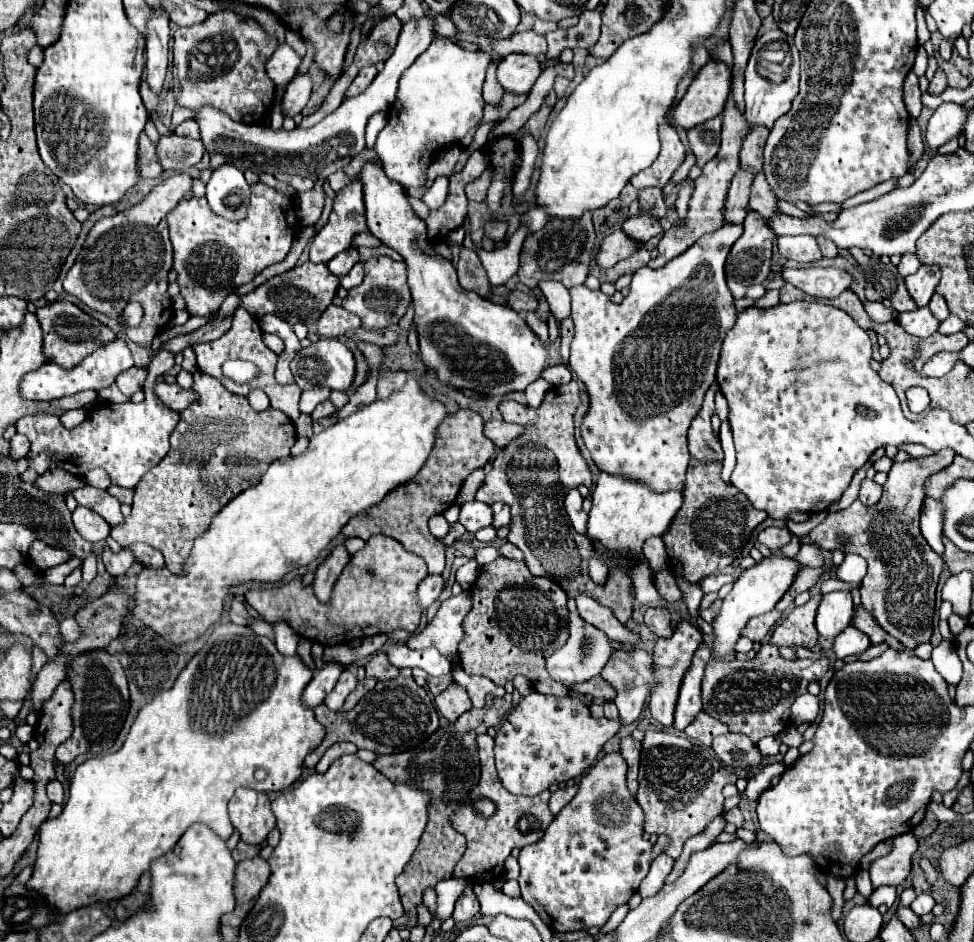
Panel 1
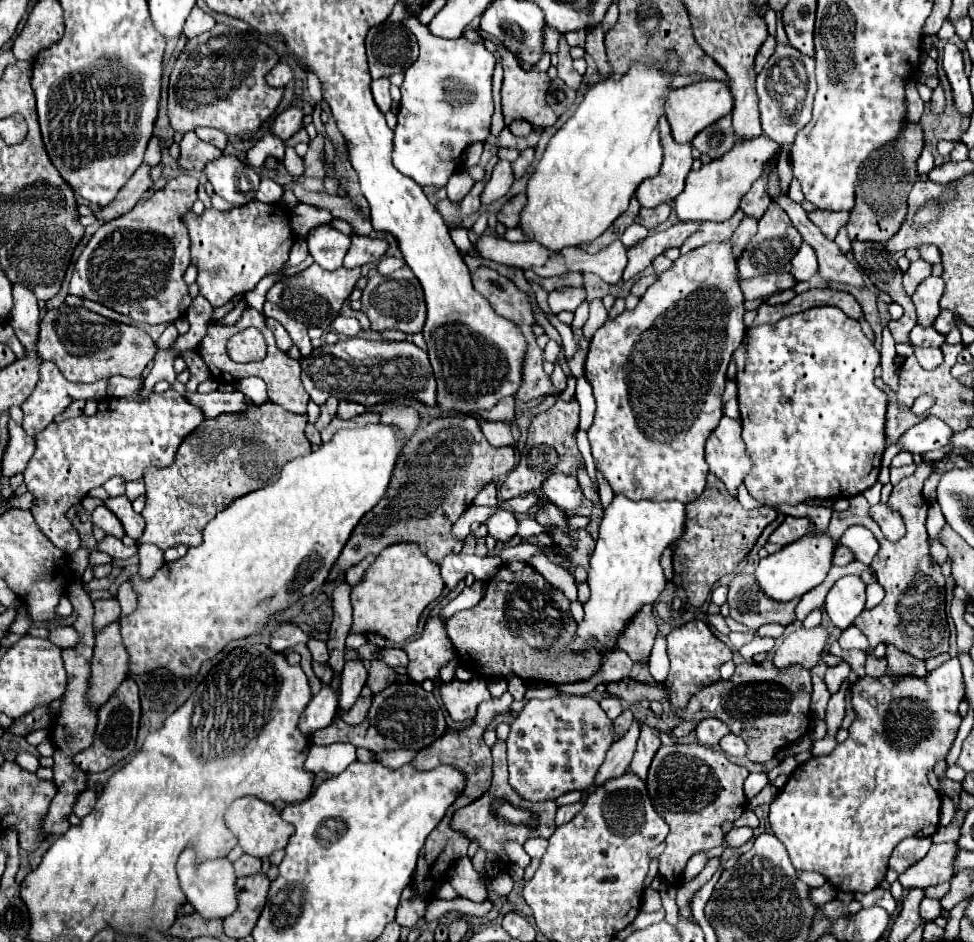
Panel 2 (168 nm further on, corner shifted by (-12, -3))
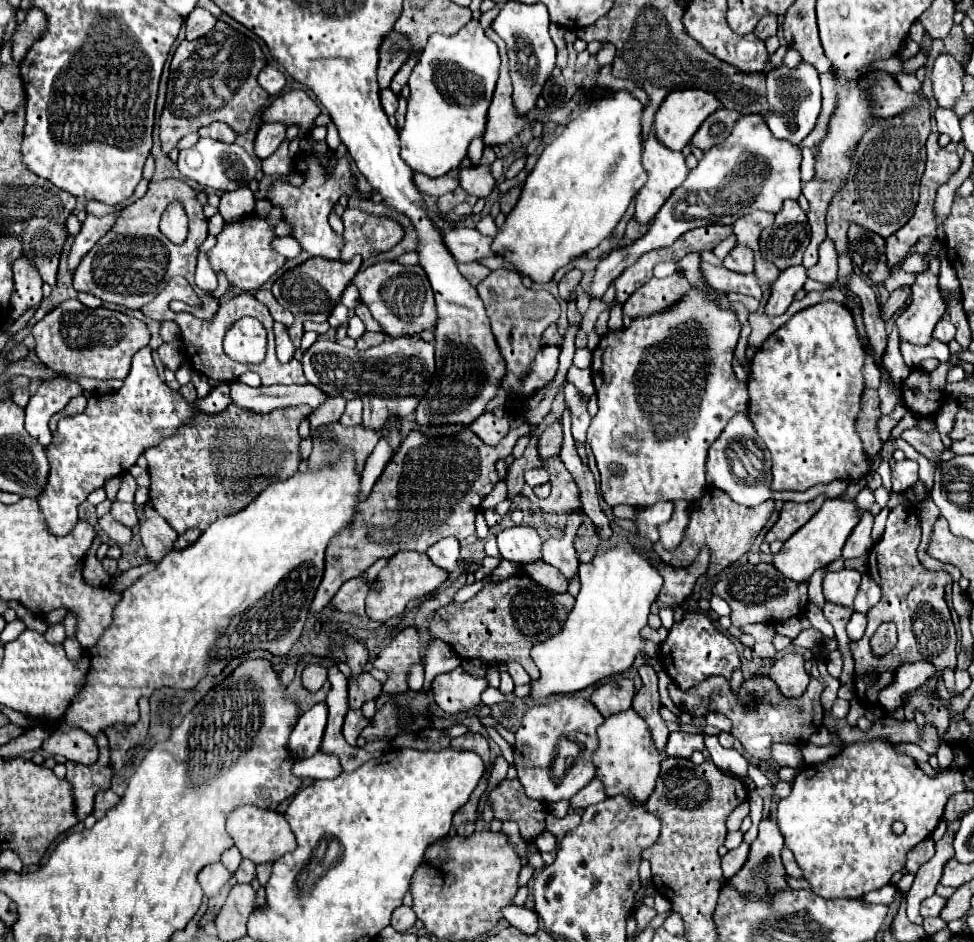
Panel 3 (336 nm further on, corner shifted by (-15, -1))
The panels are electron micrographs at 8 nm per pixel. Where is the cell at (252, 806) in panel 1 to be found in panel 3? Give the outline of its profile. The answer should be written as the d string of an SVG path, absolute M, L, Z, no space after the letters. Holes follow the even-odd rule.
M252 804L238 806L228 814L226 820L226 830L234 840L234 846L240 850L240 854L254 864L264 864L264 862L274 862L280 856L292 852L296 848L296 838L286 822L286 818L274 810L268 808L258 808Z

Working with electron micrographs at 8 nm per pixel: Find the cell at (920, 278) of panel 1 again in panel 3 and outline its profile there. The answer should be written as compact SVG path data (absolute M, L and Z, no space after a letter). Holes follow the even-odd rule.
M928 270L916 274L916 282L912 286L912 302L896 318L900 338L912 344L928 344L932 338L932 330L944 316L944 312L946 302L940 296L938 276Z

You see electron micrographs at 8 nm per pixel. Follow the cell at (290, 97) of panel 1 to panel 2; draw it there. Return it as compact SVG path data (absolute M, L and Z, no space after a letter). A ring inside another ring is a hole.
M287 108L285 112L281 112L275 120L273 120L273 126L271 126L271 134L279 140L287 140L291 138L299 128L301 128L301 120L303 120L303 112L301 108Z

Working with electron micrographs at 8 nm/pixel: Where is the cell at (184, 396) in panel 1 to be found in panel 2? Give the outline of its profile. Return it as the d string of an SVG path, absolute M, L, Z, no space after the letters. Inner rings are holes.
M239 390L233 392L211 392L211 394L187 394L187 400L191 404L197 404L203 408L205 418L217 418L219 414L237 414L247 410L247 396Z

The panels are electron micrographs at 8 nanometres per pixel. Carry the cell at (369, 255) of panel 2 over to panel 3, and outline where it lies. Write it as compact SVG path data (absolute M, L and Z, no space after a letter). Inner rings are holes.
M346 210L342 214L344 220L344 250L342 260L348 262L356 254L362 258L378 256L380 252L386 252L394 248L404 232L402 226L390 218L384 216L370 216L360 210Z

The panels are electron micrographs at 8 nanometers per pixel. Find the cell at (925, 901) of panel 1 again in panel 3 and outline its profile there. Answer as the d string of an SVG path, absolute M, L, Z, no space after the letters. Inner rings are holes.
M934 894L934 896L930 896L930 898L926 898L926 900L922 902L920 912L922 912L922 916L924 916L924 918L928 918L928 916L938 916L938 914L940 914L940 910L944 908L944 904L946 904L946 900L944 900L942 896Z

